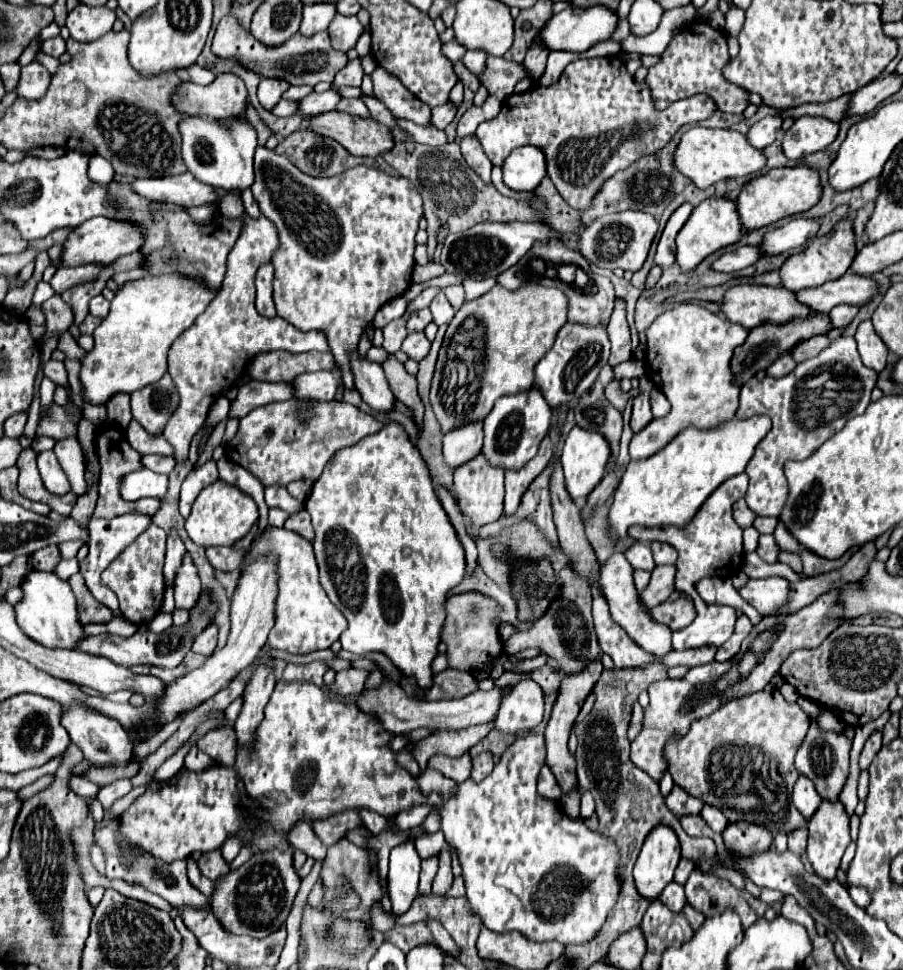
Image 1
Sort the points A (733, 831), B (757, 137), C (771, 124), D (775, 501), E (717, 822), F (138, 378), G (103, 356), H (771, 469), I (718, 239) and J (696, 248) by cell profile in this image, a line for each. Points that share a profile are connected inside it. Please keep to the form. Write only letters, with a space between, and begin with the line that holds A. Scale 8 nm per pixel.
A
B C
D H
E
F G
I J

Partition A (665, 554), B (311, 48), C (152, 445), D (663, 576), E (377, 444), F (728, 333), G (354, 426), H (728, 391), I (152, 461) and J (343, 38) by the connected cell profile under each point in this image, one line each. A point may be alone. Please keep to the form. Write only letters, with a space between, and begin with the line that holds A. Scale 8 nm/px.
A
B
C
D
E
F H
G
I
J

